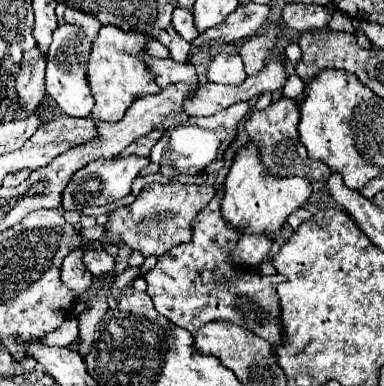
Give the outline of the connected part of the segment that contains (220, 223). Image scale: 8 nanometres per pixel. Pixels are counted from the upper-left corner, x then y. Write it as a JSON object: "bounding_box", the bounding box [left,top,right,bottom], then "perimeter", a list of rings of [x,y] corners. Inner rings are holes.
{"bounding_box":[147,186,285,348],"perimeter":[[[219,186],[213,200],[195,218],[193,240],[181,246],[173,246],[173,250],[169,250],[165,258],[159,258],[157,266],[147,272],[147,292],[151,294],[159,314],[169,318],[173,324],[189,330],[191,334],[215,320],[233,322],[265,338],[273,348],[277,348],[283,340],[277,286],[285,282],[285,276],[263,276],[229,262],[231,250],[237,246],[243,234],[235,226],[229,226],[225,218],[221,218],[219,204],[223,194],[225,190],[223,186]]]}

